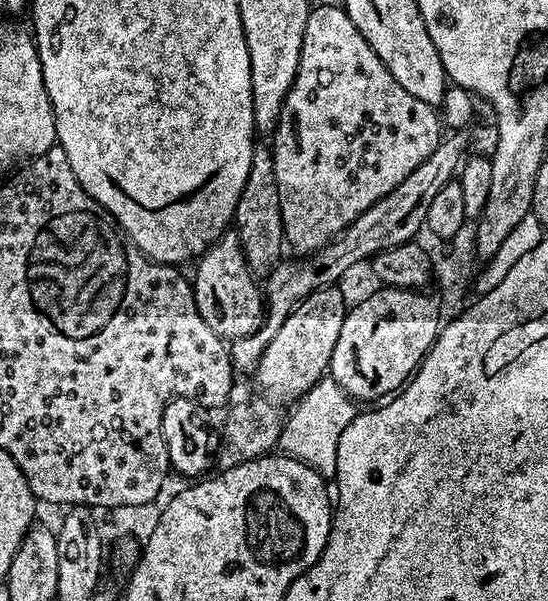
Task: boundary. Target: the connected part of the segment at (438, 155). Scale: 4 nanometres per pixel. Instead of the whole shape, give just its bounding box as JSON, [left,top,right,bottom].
[229,134,467,372]

